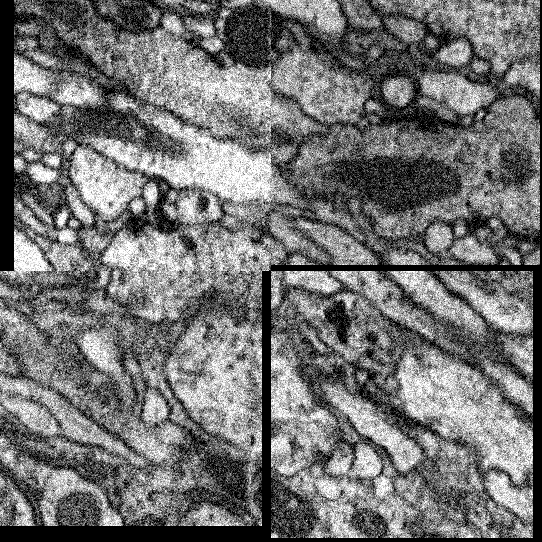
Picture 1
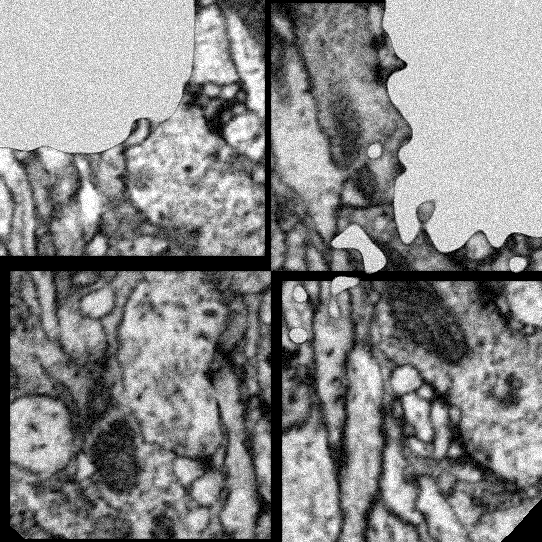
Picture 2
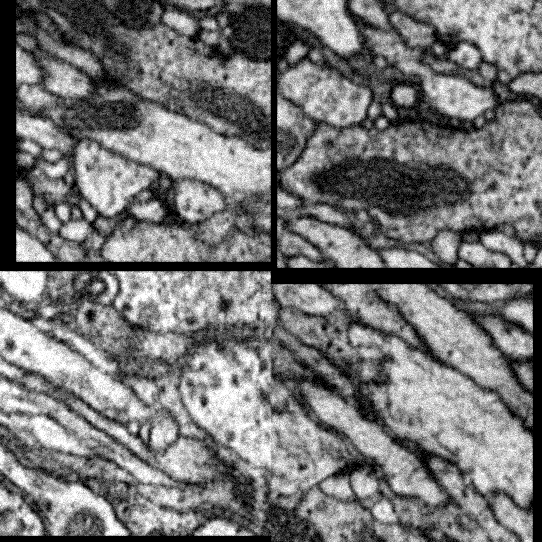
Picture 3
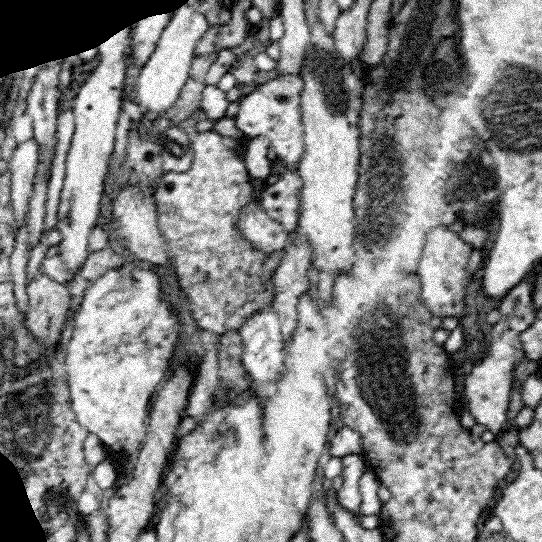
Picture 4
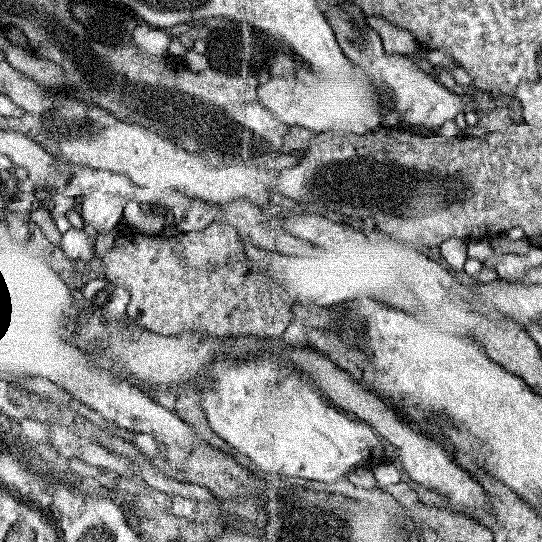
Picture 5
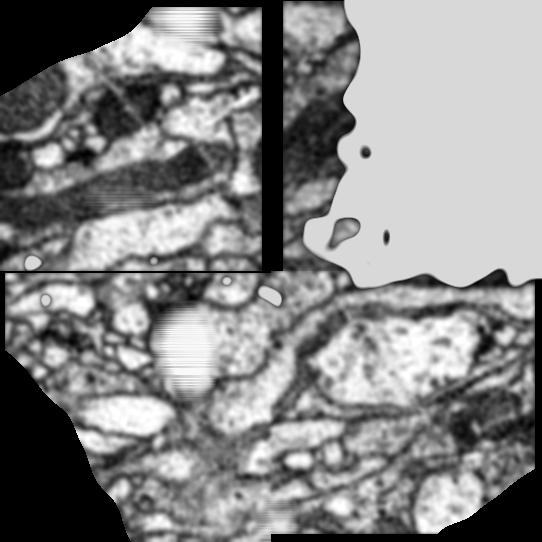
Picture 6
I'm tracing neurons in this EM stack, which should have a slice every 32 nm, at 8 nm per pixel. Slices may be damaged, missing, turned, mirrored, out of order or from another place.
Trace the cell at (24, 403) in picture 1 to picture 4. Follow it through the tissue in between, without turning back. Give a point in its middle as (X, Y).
(23, 162)

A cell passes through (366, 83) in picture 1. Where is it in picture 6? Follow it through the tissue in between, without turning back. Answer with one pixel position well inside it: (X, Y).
(195, 117)

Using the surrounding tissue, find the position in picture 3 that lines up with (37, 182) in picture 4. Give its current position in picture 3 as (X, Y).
(75, 430)

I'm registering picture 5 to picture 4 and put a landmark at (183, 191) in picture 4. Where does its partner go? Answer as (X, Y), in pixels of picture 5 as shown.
(149, 300)

